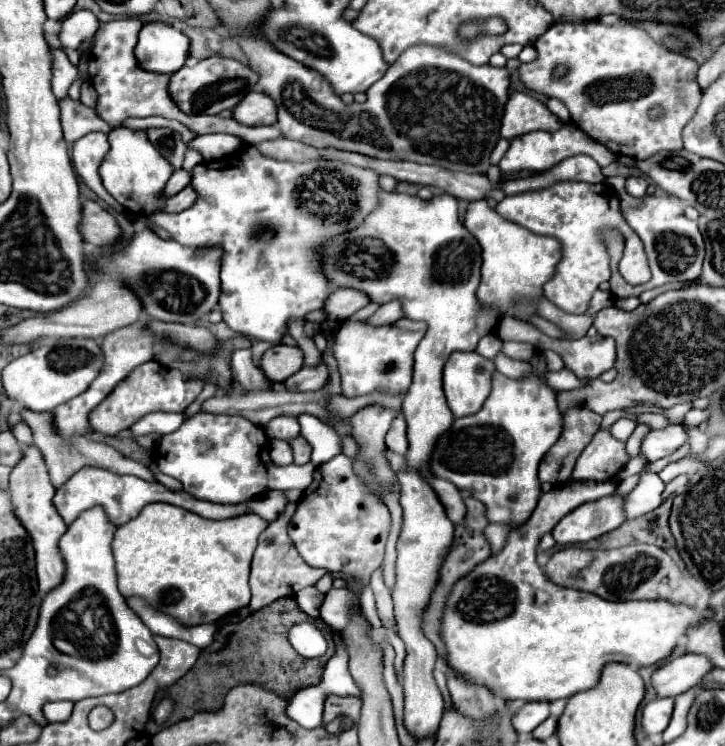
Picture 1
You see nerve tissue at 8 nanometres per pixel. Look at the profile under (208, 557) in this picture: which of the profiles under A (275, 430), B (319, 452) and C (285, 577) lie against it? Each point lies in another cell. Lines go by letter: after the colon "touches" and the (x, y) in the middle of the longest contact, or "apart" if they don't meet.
A: apart
B: apart
C: touches (258, 539)

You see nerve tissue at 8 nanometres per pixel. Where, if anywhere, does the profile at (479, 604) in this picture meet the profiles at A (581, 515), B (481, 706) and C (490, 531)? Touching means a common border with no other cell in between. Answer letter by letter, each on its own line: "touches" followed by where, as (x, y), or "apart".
A: touches (576, 507)
B: touches (474, 681)
C: touches (504, 545)

